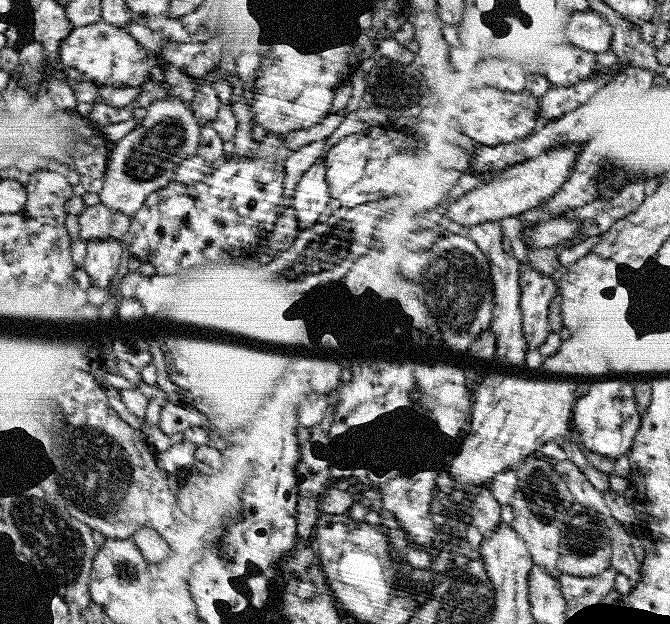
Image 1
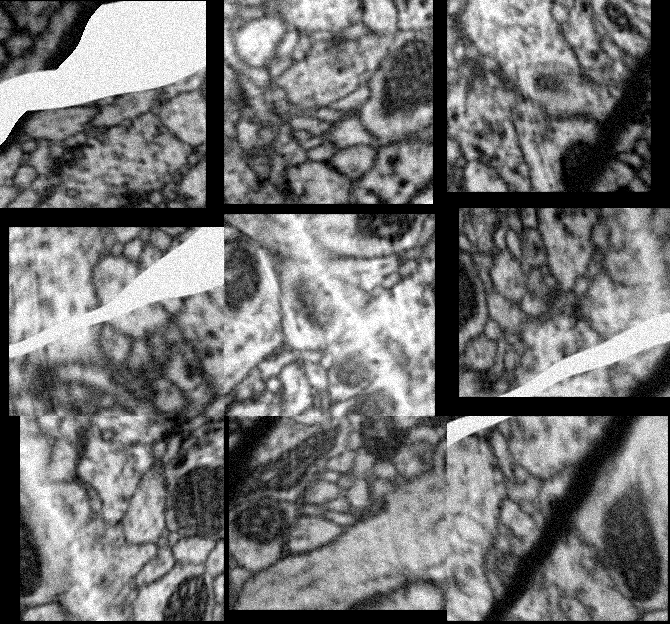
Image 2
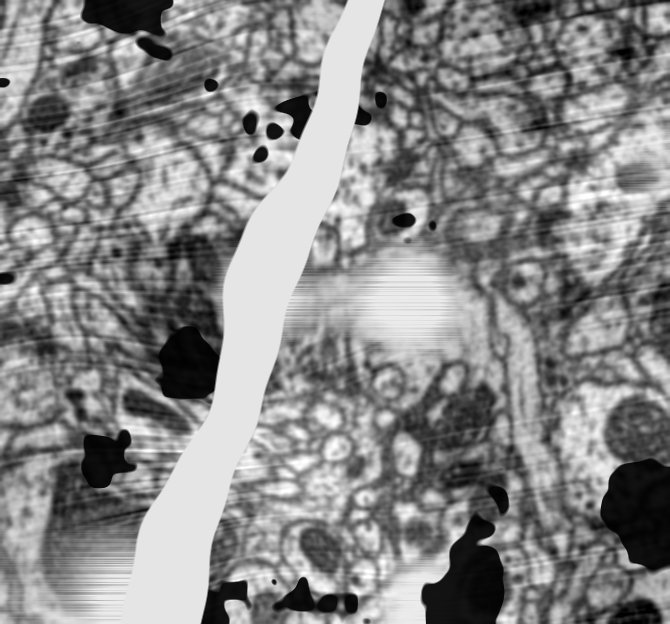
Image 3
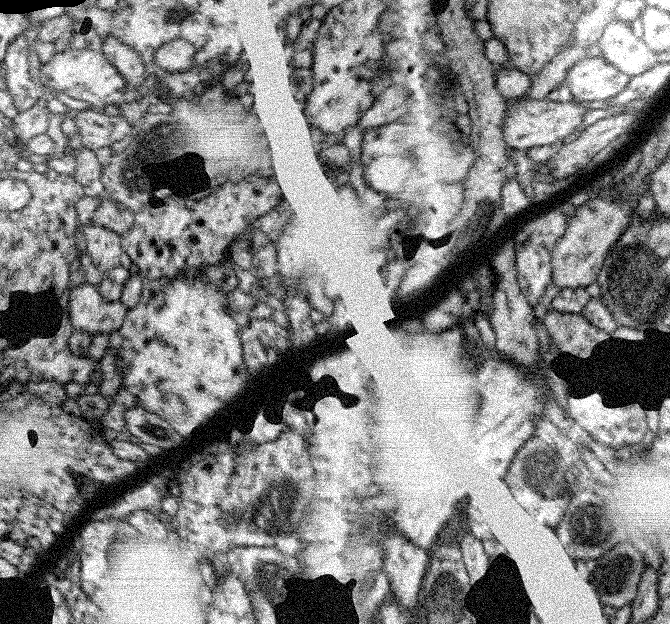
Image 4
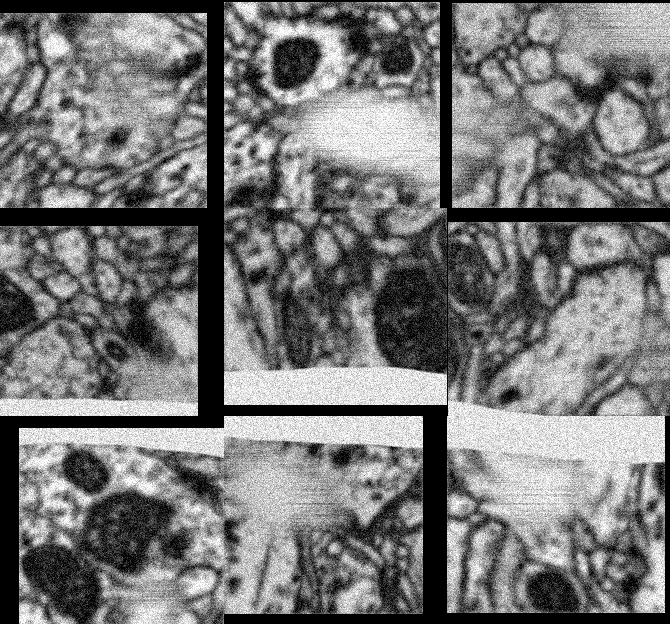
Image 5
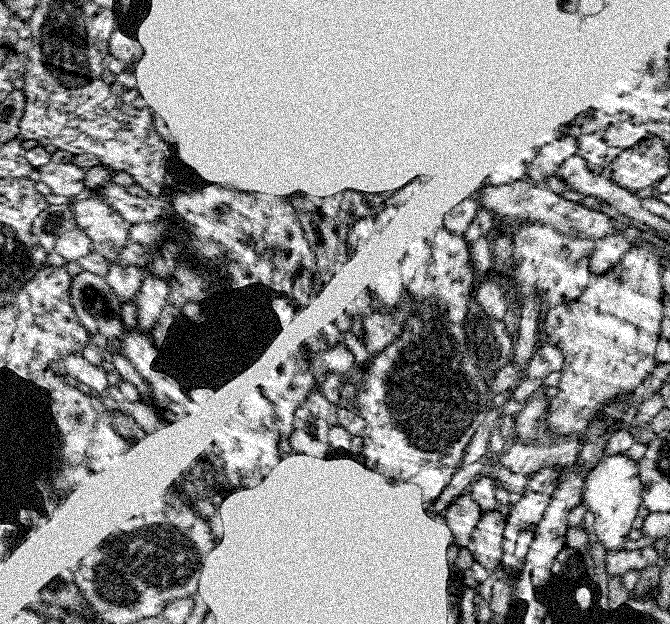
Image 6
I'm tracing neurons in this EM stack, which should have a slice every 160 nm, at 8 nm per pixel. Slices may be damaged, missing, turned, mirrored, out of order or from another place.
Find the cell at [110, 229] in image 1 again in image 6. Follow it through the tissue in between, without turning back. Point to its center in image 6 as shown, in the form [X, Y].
[64, 178]

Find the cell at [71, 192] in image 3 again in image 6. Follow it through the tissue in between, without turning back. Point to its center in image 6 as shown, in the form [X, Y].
[98, 220]

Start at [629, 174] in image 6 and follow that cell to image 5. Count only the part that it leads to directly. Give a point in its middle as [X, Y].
[621, 126]

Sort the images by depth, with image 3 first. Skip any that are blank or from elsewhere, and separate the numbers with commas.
3, 2, 4, 1, 5, 6

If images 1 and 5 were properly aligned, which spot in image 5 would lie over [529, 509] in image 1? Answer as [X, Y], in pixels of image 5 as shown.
[489, 547]

